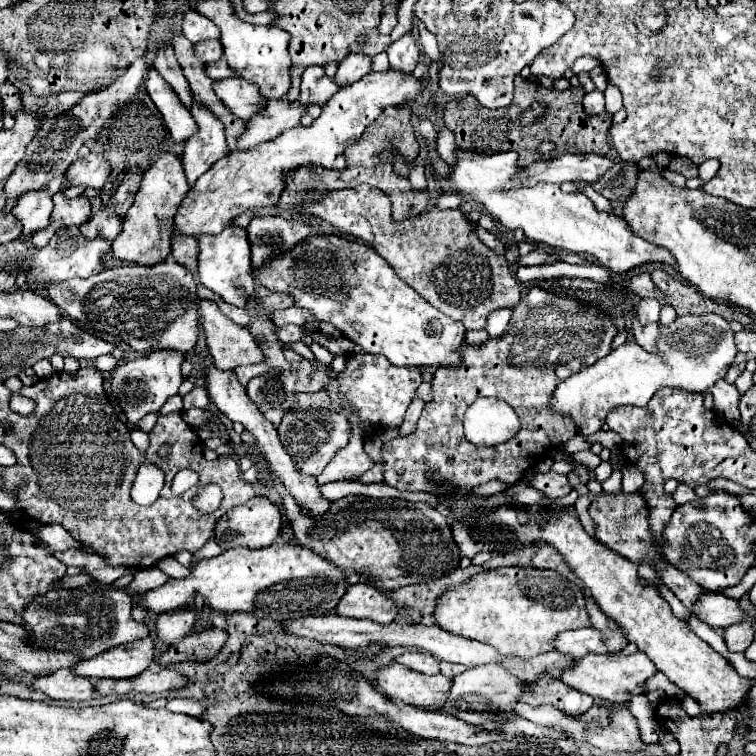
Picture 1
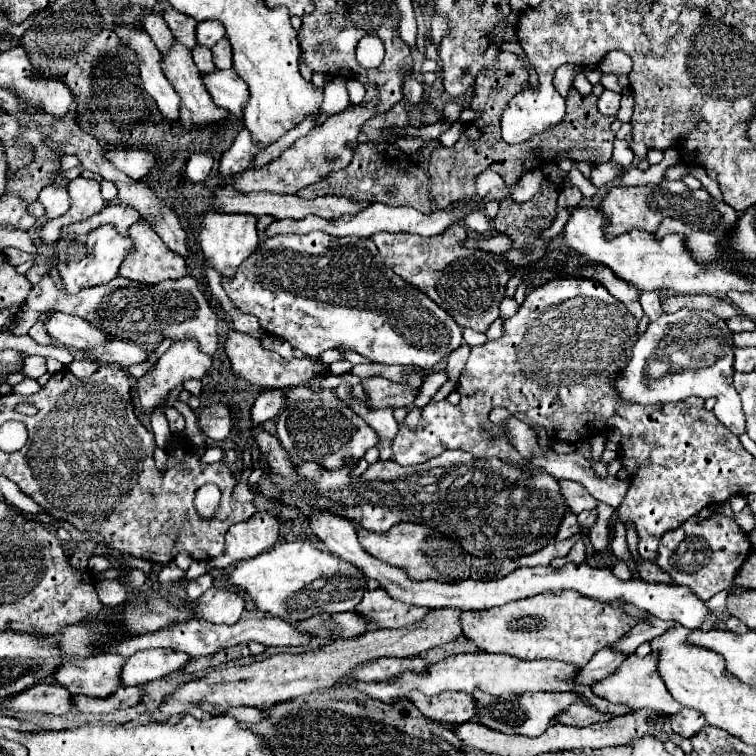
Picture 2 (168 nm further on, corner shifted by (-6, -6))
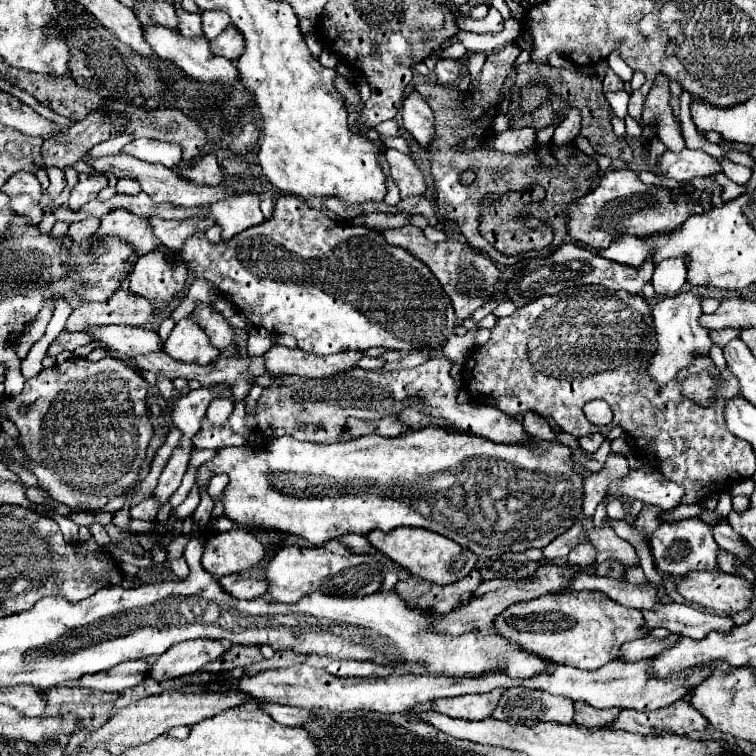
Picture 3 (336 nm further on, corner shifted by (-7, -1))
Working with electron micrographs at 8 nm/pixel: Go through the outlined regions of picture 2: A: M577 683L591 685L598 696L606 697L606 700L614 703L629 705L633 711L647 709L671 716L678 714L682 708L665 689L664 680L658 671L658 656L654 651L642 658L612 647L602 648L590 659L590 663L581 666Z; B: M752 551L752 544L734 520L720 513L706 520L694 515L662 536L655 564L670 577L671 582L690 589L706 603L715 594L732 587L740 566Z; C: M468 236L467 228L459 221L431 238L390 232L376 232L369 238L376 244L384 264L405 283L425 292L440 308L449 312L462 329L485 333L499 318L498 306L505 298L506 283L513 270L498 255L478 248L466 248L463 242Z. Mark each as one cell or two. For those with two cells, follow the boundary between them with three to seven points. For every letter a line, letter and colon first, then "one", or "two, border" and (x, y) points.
A: two, border (629, 655), (621, 662), (616, 671), (604, 679), (595, 681), (591, 685)
B: one
C: one

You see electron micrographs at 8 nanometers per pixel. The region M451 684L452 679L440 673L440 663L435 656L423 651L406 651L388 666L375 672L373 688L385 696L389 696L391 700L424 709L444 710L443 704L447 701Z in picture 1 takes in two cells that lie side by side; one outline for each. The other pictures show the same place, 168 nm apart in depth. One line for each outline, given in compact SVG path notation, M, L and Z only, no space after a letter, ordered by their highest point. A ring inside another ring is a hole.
M406 651L405 654L398 656L395 661L407 666L409 670L422 674L435 675L440 673L440 663L436 657L423 651Z
M392 661L375 672L373 688L391 700L424 709L444 710L452 679L439 673L426 675Z

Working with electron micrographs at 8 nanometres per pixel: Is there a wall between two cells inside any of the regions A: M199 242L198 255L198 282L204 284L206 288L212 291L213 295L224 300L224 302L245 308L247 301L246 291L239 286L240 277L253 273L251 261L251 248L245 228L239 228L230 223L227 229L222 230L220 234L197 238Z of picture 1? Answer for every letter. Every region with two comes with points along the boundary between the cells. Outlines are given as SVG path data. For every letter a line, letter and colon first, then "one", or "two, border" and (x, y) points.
A: one

